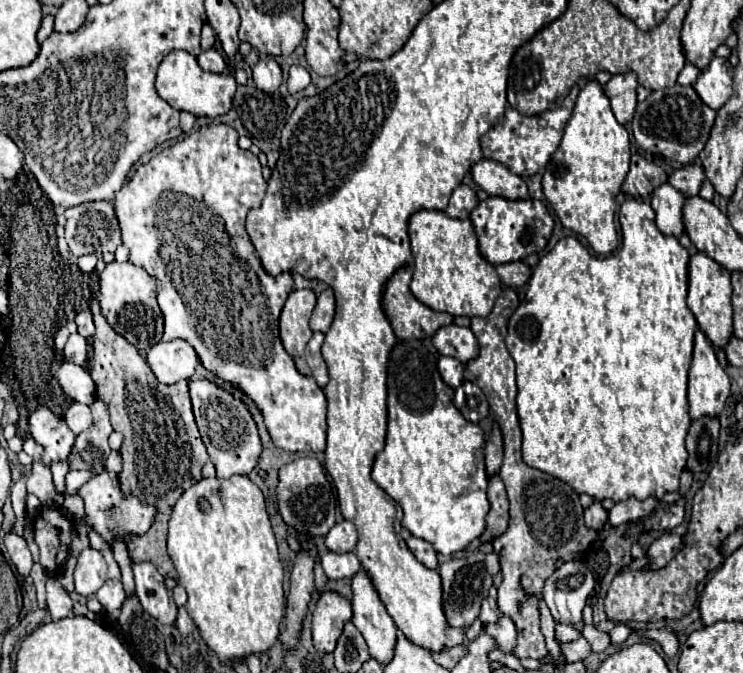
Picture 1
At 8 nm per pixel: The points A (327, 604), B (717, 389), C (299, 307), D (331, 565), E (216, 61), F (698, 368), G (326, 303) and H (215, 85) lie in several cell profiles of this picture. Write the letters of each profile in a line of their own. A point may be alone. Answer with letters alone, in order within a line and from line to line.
A
B F
C
D
E
G
H

